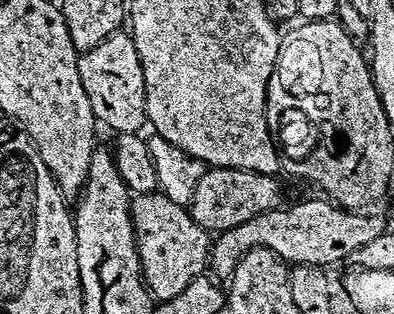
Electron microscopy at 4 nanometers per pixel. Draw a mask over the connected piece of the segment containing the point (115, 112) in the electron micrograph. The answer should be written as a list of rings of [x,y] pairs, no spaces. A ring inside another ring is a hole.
[[[125,30],[100,41],[96,49],[88,49],[78,56],[78,72],[88,93],[92,113],[99,124],[111,127],[111,132],[143,130],[147,126],[146,94],[144,93],[144,69],[136,53],[134,36]]]

